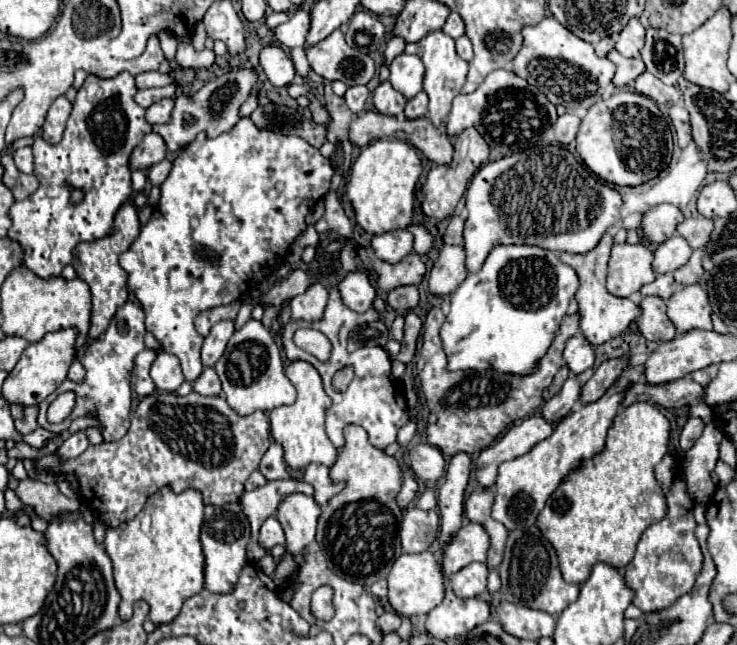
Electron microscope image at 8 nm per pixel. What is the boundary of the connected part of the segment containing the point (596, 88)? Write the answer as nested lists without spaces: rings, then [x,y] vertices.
[[[545,17],[541,23],[523,29],[523,47],[513,59],[513,71],[559,105],[603,93],[613,83],[615,65],[607,57],[597,57],[591,43],[567,31],[555,17]]]

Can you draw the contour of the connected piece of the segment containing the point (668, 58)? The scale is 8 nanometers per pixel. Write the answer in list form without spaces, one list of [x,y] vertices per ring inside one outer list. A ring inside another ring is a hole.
[[[647,29],[645,35],[645,45],[641,51],[641,59],[647,67],[649,73],[659,77],[667,85],[677,85],[679,75],[683,73],[683,47],[681,47],[681,37],[671,35],[663,29]],[[657,41],[665,41],[667,47],[665,51],[657,53],[655,45]]]

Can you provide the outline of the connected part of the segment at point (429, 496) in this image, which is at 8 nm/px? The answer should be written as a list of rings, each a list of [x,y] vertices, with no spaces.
[[[429,483],[429,485],[427,485],[427,491],[417,499],[417,507],[419,507],[419,509],[425,509],[425,511],[437,507],[437,499],[435,499],[435,485],[433,485],[433,483]]]

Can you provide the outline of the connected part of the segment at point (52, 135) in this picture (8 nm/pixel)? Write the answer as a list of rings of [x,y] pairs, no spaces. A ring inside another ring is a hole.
[[[61,95],[59,99],[53,101],[53,105],[47,111],[45,125],[43,125],[43,137],[47,141],[51,141],[51,143],[59,143],[61,141],[69,113],[71,113],[71,103],[67,101],[67,97]]]

